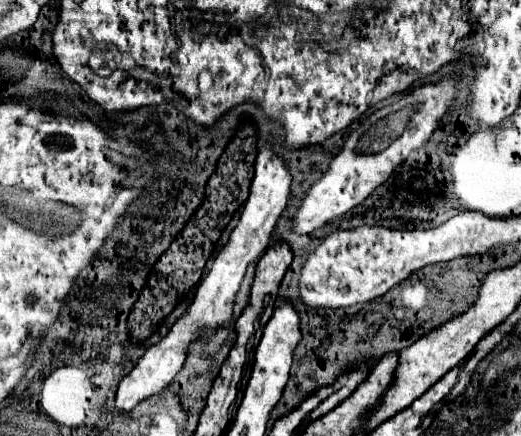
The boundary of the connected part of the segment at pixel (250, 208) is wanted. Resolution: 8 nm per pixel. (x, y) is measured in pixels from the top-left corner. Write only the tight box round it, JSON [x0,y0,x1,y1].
[115,146,291,412]

